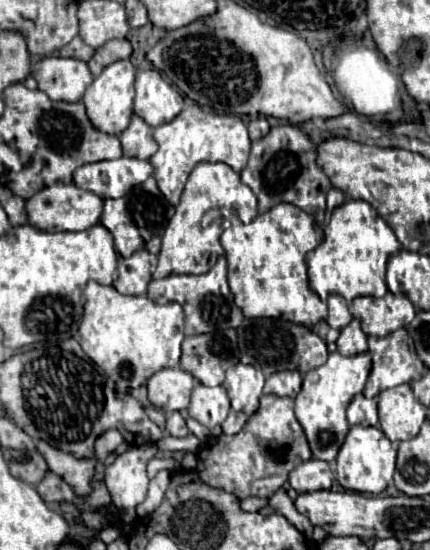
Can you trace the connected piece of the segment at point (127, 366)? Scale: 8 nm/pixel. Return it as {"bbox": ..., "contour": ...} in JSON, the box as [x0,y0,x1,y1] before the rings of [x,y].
{"bbox":[79,281,191,399],"contour":[[[89,281],[87,283],[87,287],[85,287],[85,291],[83,291],[83,297],[85,297],[85,315],[83,315],[83,321],[81,321],[81,325],[79,325],[79,333],[81,333],[81,347],[83,347],[83,351],[85,351],[85,355],[87,355],[88,359],[99,369],[99,371],[105,371],[113,381],[115,381],[115,385],[119,387],[119,389],[135,389],[135,387],[139,387],[139,385],[143,385],[143,383],[146,383],[147,387],[147,396],[149,399],[149,377],[153,375],[153,373],[157,373],[157,371],[161,371],[161,369],[173,369],[173,367],[179,367],[180,368],[180,356],[181,356],[181,344],[185,337],[191,336],[191,335],[185,335],[185,321],[183,322],[183,307],[179,305],[179,303],[165,303],[165,305],[157,305],[157,303],[153,303],[151,299],[147,296],[147,293],[145,295],[128,295],[128,296],[139,296],[139,297],[127,297],[127,295],[121,295],[121,293],[117,293],[113,287],[103,287],[103,285],[99,285],[99,283],[95,283],[95,281]]]}

